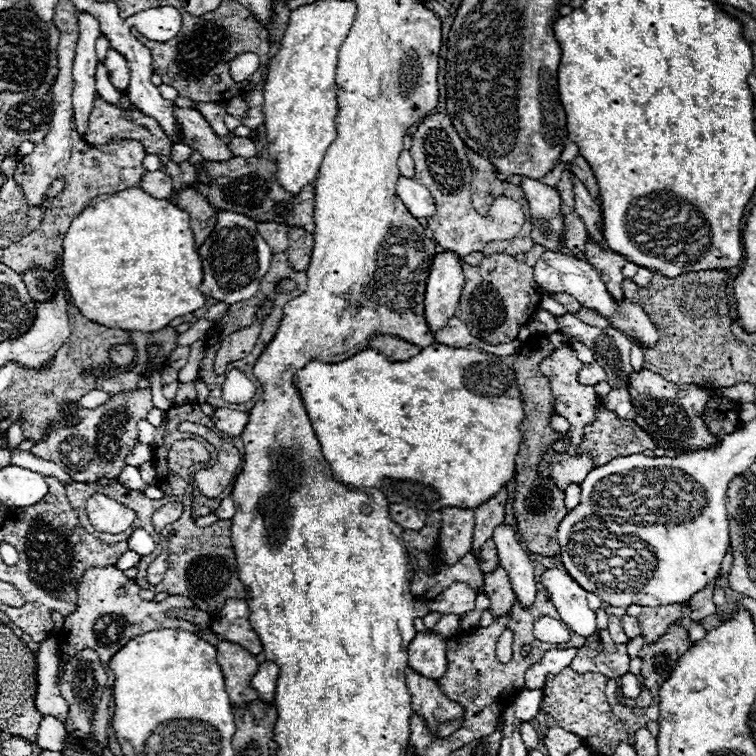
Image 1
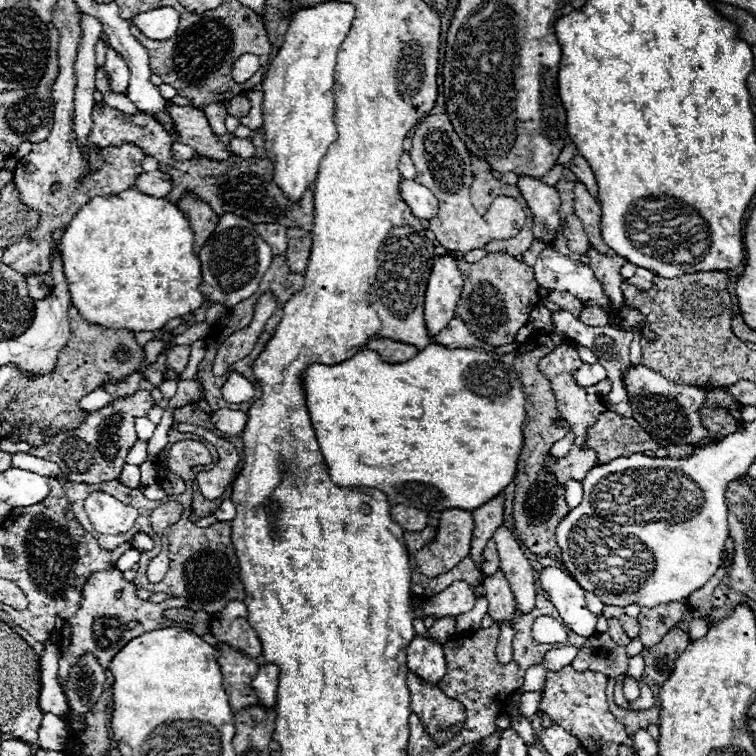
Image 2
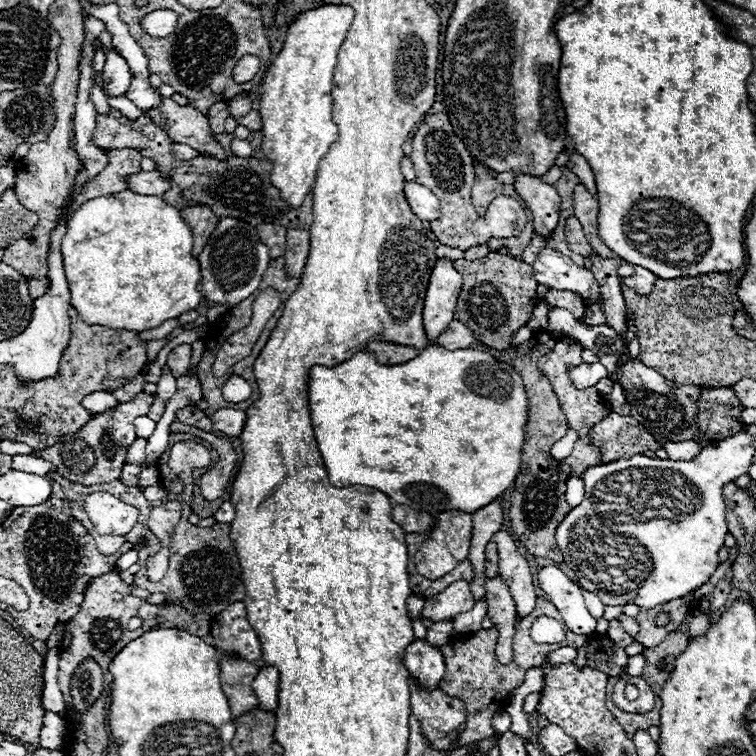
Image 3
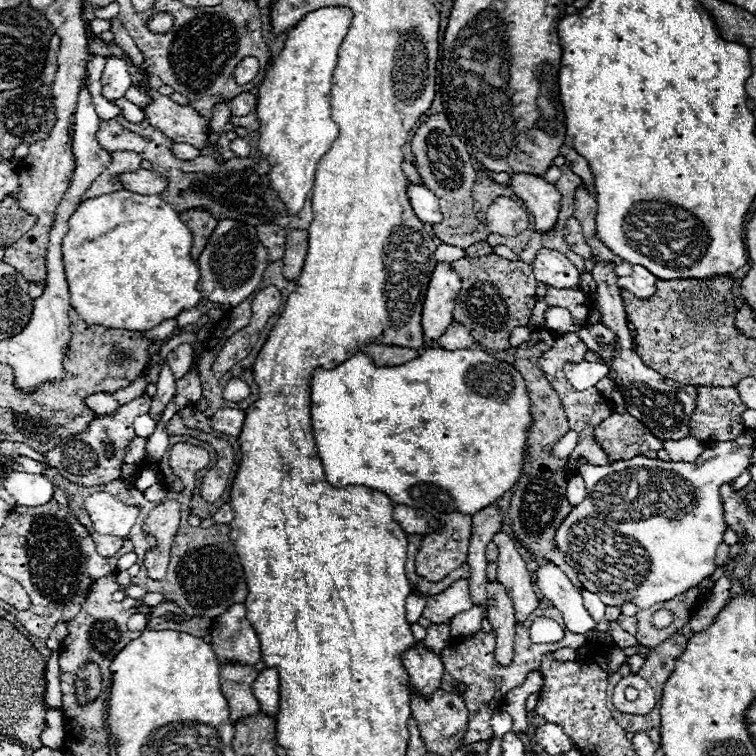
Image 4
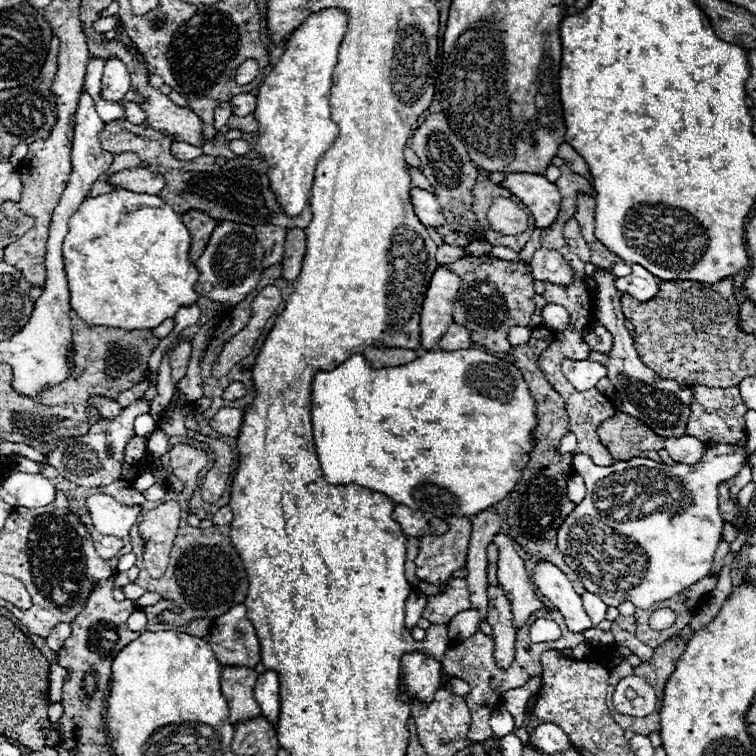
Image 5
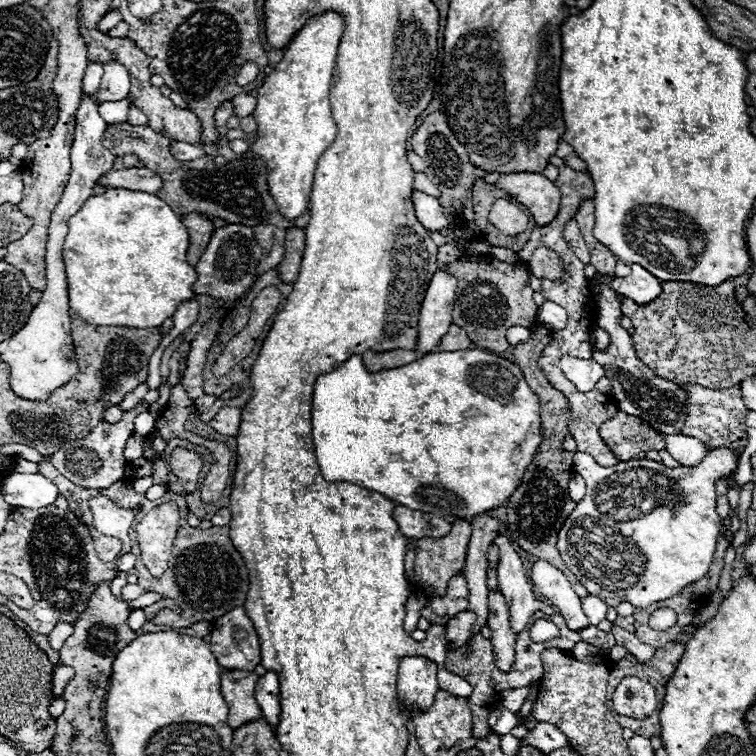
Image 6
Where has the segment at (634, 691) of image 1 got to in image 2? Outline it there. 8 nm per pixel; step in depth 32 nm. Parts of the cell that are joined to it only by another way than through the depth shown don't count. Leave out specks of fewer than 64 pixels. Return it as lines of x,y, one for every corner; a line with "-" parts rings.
626,676
623,680
623,693
624,697
633,701
638,698
640,694
640,688
638,686
637,680
632,676

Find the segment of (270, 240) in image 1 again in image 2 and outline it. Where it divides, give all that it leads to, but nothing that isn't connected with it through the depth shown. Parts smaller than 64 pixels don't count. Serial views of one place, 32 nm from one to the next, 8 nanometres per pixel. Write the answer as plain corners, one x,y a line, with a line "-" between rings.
256,224
256,230
262,236
262,240
266,240
266,244
270,244
274,256
286,252
286,244
288,244
286,226
282,226
282,224

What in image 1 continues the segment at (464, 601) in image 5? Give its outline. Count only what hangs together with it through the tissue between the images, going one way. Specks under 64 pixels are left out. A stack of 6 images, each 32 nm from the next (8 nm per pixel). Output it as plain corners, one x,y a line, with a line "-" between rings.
452,584
442,592
442,596
436,596
434,600
428,602
428,610
436,610
442,614
462,614
474,610
476,602
476,590
472,590
468,584

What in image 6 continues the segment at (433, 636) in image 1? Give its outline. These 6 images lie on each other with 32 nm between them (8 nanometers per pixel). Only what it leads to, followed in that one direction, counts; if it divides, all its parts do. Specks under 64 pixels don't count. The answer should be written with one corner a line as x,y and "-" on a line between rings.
404,656
398,674
398,698
402,704
410,708
418,706
420,710
434,704
434,694
440,690
436,662
424,656

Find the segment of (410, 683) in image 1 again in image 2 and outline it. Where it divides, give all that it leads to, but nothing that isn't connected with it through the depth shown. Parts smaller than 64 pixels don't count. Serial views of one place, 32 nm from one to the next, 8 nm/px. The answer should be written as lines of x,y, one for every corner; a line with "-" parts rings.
408,670
408,690
412,696
412,712
422,720
428,734
436,734
440,728
448,728
456,722
464,722
466,712
458,700
448,698
438,686
428,684

